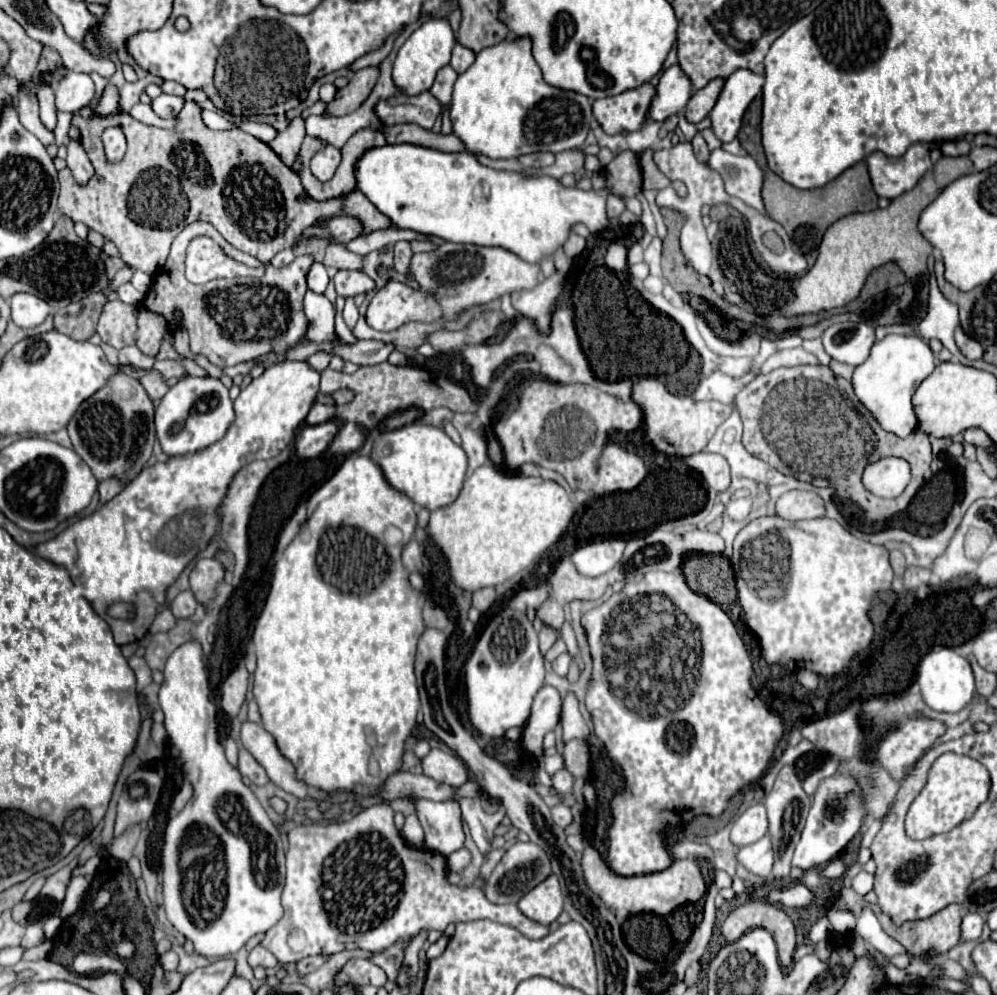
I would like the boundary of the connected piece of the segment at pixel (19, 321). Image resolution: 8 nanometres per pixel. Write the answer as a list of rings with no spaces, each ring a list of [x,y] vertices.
[[[15,293],[11,297],[11,321],[19,327],[37,327],[51,313],[51,307],[33,293]]]

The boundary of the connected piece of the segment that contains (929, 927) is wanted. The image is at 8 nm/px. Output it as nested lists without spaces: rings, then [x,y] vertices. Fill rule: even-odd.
[[[871,905],[871,909],[881,921],[883,929],[893,939],[897,939],[913,957],[921,957],[929,949],[941,955],[959,943],[959,935],[961,935],[959,925],[965,915],[963,905],[945,907],[945,911],[939,911],[937,915],[931,915],[929,919],[907,921],[901,927],[895,927],[889,915],[885,915],[877,905]]]

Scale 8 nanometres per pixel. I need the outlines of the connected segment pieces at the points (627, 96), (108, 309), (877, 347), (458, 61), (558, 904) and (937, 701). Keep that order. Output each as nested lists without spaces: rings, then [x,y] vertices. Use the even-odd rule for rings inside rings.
[[[643,83],[641,87],[619,93],[615,97],[597,99],[593,103],[593,115],[609,135],[623,131],[641,131],[653,99],[655,87],[651,83]]]
[[[114,298],[107,301],[101,311],[97,333],[105,343],[113,345],[115,349],[121,349],[125,345],[133,345],[133,335],[137,329],[135,321],[137,321],[137,309]]]
[[[887,335],[871,347],[869,357],[855,367],[853,389],[859,401],[873,413],[885,431],[907,437],[917,429],[917,413],[913,407],[913,393],[925,377],[935,369],[931,347],[917,335]]]
[[[457,43],[457,45],[453,47],[451,67],[453,67],[457,73],[463,73],[463,71],[467,71],[467,69],[475,63],[475,57],[477,57],[477,53],[475,53],[473,49],[467,49],[467,47],[463,47],[461,43]]]
[[[555,875],[541,881],[535,889],[521,897],[519,909],[533,921],[551,925],[563,911],[563,895]]]
[[[973,639],[956,647],[934,646],[933,651],[929,651],[929,655],[925,655],[925,659],[920,661],[916,671],[916,682],[921,687],[923,701],[931,709],[955,713],[955,711],[961,711],[974,696],[981,697],[975,691],[975,673],[969,657],[975,659]]]

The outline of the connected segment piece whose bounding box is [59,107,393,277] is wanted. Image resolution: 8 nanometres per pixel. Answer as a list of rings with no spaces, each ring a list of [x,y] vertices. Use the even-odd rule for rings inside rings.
[[[185,107],[185,109],[177,115],[177,125],[175,125],[173,129],[159,129],[159,127],[143,125],[143,123],[139,123],[137,119],[133,119],[131,115],[127,115],[127,113],[117,113],[117,115],[111,115],[111,117],[91,117],[91,119],[73,117],[73,119],[71,119],[71,125],[79,127],[79,131],[81,131],[81,145],[83,145],[85,153],[89,155],[91,163],[95,165],[95,171],[97,171],[97,173],[95,173],[95,177],[87,183],[87,187],[79,187],[79,185],[77,185],[73,179],[69,179],[69,177],[67,177],[67,181],[59,181],[59,185],[61,185],[61,191],[59,191],[59,209],[61,209],[61,213],[67,215],[69,219],[73,219],[73,221],[83,221],[89,229],[99,231],[105,239],[113,241],[113,243],[117,245],[117,249],[119,249],[121,259],[123,259],[127,265],[131,265],[133,269],[141,269],[141,271],[145,271],[145,273],[155,273],[155,271],[159,271],[159,269],[165,265],[167,255],[169,255],[171,241],[175,239],[175,235],[177,235],[177,231],[179,231],[179,225],[183,227],[185,223],[191,223],[191,221],[195,221],[195,219],[213,223],[215,229],[217,229],[231,245],[258,258],[262,265],[257,268],[257,277],[261,277],[264,274],[265,265],[271,263],[271,259],[275,257],[275,253],[279,253],[281,249],[293,247],[293,241],[299,237],[299,233],[301,233],[305,227],[309,227],[311,223],[315,223],[319,217],[345,217],[345,215],[355,217],[355,219],[363,225],[361,235],[367,235],[367,233],[373,233],[373,231],[379,231],[379,229],[389,229],[389,227],[393,225],[391,219],[389,219],[387,215],[383,215],[373,203],[369,203],[369,199],[365,199],[365,195],[363,195],[359,189],[353,189],[351,193],[345,193],[345,195],[341,195],[341,197],[327,199],[327,201],[317,201],[317,199],[309,197],[309,195],[303,191],[299,173],[293,171],[291,167],[287,167],[287,165],[279,159],[279,155],[277,155],[267,143],[259,141],[257,137],[253,137],[253,135],[249,135],[249,133],[245,133],[245,131],[241,131],[241,129],[225,129],[225,131],[211,131],[211,129],[207,129],[205,123],[203,123],[203,119],[201,119],[201,109],[199,109],[199,107]],[[107,127],[121,127],[123,133],[125,133],[125,137],[127,137],[127,153],[125,153],[125,157],[123,157],[119,163],[107,163],[105,157],[103,157],[103,153],[101,153],[101,133],[103,133]],[[141,173],[145,173],[145,187],[133,187]]]

